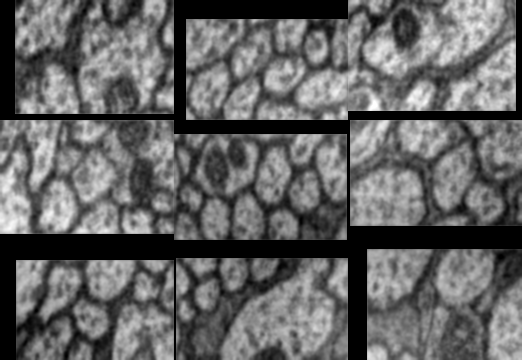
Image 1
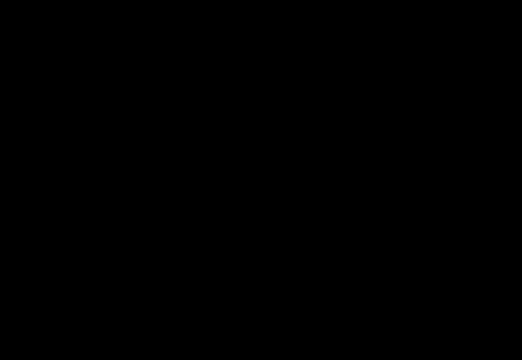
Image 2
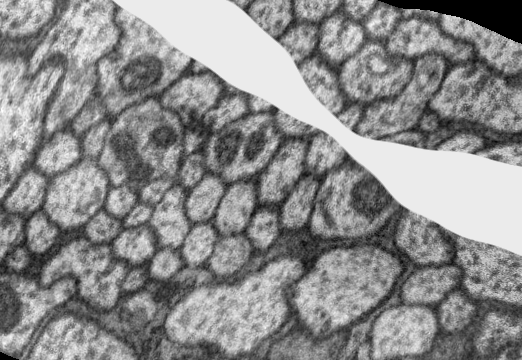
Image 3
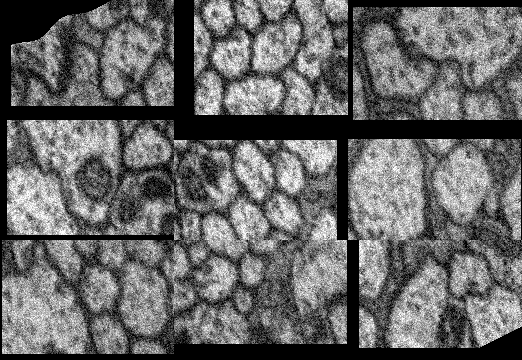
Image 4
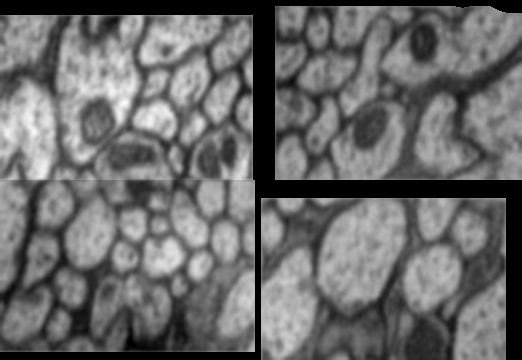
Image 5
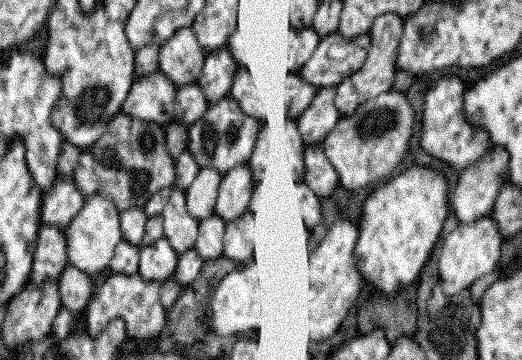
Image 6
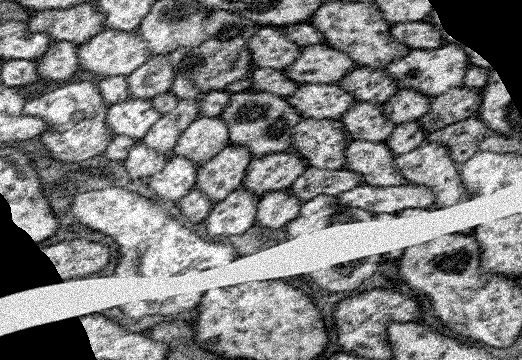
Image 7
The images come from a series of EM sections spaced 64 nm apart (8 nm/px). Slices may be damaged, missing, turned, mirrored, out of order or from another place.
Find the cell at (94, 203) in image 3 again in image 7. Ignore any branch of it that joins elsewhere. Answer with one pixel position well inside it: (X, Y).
(108, 53)

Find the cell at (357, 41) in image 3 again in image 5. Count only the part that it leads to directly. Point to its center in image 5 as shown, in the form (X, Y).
(282, 62)

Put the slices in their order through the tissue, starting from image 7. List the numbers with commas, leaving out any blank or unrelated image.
7, 1, 5, 4, 6, 3

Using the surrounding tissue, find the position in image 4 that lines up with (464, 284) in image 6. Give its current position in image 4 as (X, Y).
(475, 206)

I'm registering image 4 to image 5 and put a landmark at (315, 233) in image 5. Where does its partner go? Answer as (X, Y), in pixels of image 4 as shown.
(328, 200)

